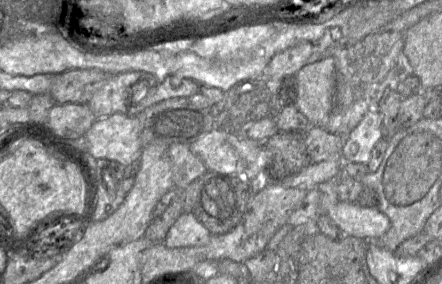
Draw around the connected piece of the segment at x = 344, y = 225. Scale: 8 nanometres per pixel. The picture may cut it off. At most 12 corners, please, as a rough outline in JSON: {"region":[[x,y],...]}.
{"region":[[337,202],[327,214],[344,235],[377,240],[390,228],[378,208]]}

